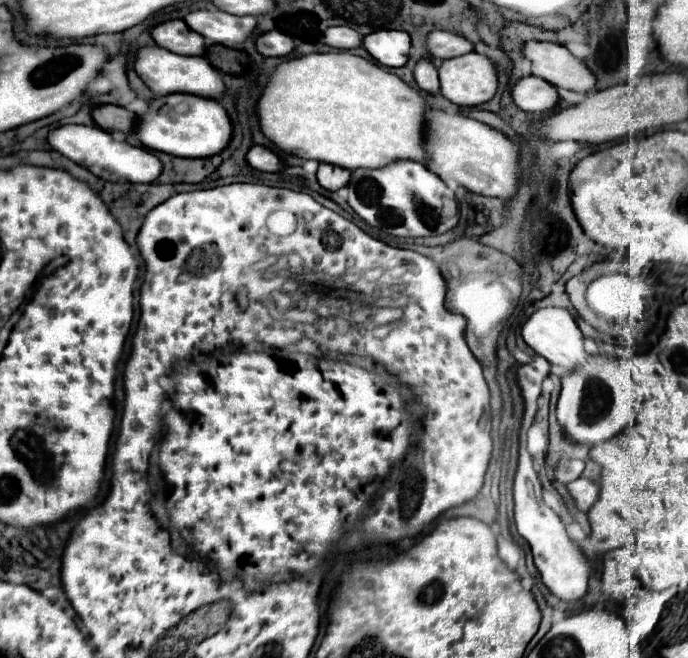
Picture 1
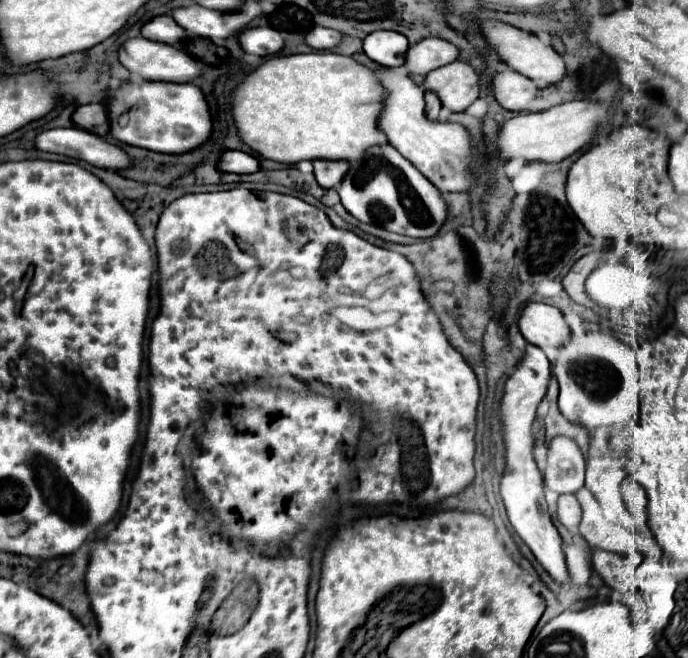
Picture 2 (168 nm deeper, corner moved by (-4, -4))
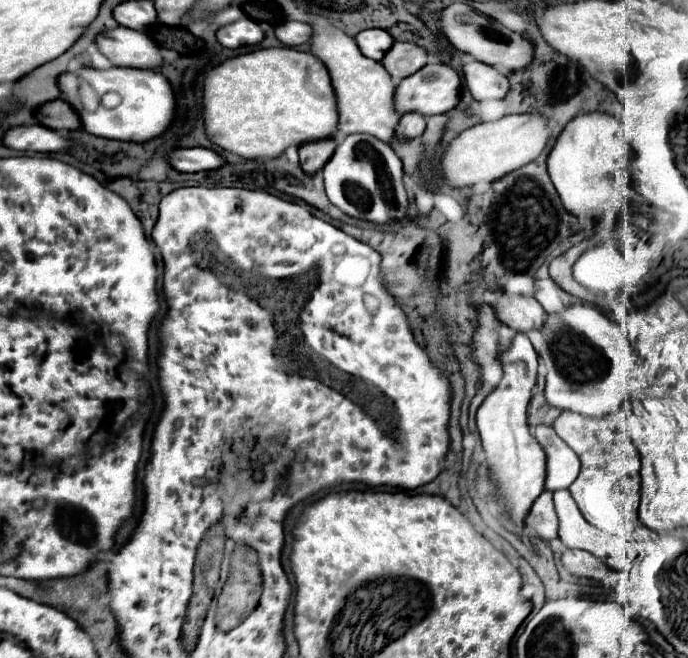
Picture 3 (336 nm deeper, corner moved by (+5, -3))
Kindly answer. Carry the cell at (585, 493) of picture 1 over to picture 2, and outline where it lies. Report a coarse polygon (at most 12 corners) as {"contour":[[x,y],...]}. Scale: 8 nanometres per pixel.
{"contour":[[562,494],[556,504],[558,522],[576,530],[580,504],[574,494]]}

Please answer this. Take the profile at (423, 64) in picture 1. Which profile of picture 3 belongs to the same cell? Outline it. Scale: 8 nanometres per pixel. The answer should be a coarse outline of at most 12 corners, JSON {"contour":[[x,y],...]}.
{"contour":[[417,111],[405,113],[397,127],[403,139],[423,135],[427,117]]}

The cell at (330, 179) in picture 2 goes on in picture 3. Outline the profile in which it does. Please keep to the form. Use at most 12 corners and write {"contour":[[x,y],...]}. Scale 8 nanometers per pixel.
{"contour":[[335,139],[299,147],[301,169],[317,173],[335,151]]}

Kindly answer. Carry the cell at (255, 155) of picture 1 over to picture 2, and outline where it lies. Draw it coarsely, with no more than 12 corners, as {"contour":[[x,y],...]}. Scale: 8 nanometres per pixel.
{"contour":[[224,150],[216,164],[222,172],[252,174],[260,170],[254,156]]}

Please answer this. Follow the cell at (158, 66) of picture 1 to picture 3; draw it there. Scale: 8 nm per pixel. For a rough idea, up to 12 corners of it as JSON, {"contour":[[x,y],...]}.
{"contour":[[115,27],[97,47],[115,67],[157,71],[159,45],[144,31]]}

